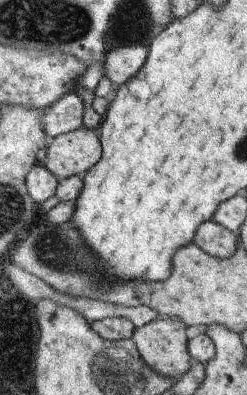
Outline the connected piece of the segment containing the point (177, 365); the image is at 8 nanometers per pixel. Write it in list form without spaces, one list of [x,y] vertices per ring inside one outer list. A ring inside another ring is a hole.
[[[160,317],[149,321],[139,328],[134,328],[130,336],[141,360],[160,377],[178,379],[187,369],[190,363],[190,354],[187,350],[185,336],[186,325],[179,319],[172,317]]]

